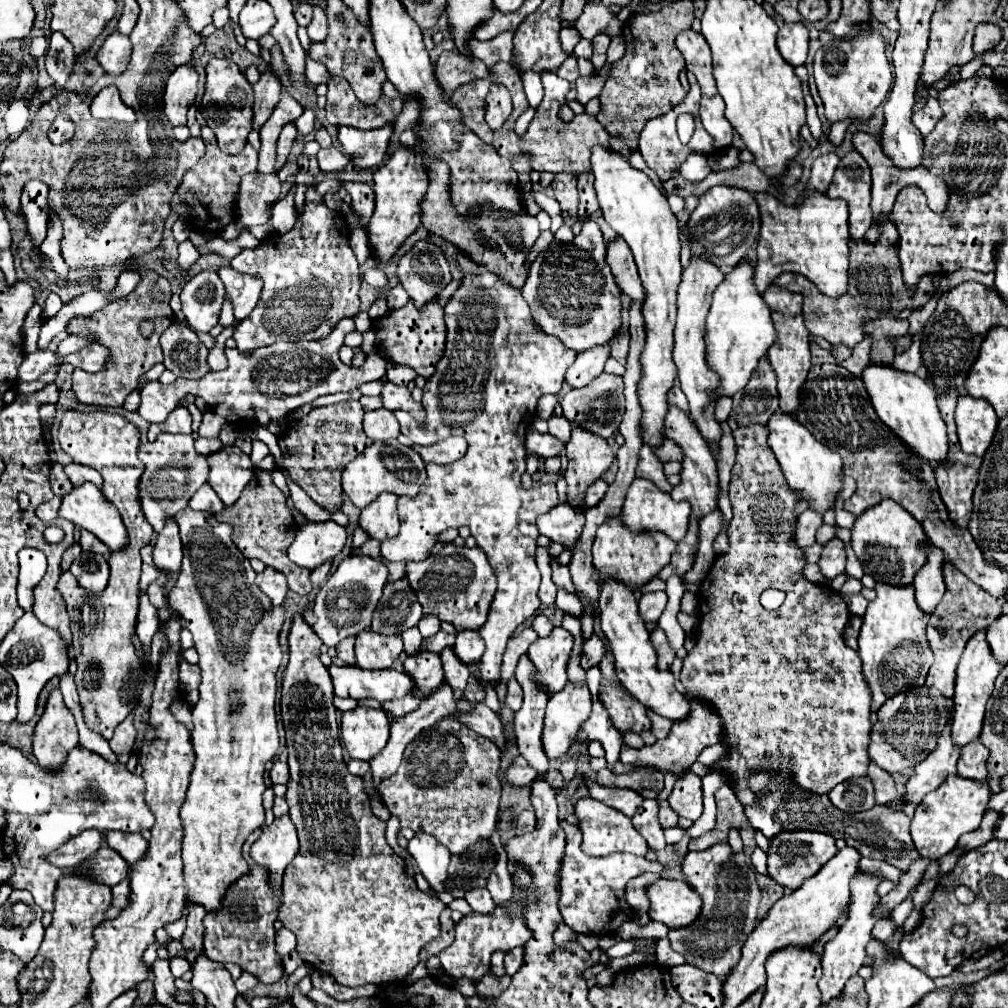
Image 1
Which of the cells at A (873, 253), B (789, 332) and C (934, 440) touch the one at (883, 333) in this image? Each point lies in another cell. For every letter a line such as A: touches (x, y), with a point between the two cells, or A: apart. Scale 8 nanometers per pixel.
A: touches (875, 318)
B: apart
C: touches (879, 364)

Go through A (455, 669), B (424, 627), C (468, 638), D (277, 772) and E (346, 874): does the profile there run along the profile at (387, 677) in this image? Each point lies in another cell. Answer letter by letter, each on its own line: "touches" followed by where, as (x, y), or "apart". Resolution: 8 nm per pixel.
A: apart
B: apart
C: apart
D: apart
E: touches (331, 680)

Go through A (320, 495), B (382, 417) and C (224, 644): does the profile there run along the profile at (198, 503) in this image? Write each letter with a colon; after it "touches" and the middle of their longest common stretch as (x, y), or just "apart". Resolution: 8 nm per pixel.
A: apart
B: apart
C: touches (201, 510)

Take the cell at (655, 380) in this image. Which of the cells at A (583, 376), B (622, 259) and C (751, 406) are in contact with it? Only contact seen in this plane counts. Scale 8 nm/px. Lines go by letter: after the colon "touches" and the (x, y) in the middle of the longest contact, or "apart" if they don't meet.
A: apart
B: touches (635, 264)
C: apart

